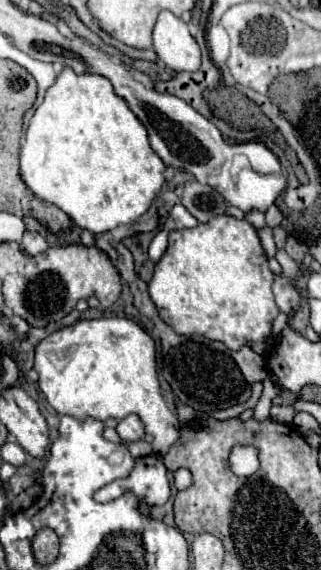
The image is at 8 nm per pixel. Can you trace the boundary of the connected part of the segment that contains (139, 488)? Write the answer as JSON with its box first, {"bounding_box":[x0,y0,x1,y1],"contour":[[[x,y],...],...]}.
{"bounding_box":[130,455,170,505],"contour":[[[148,455],[136,459],[134,477],[130,477],[130,491],[146,505],[164,505],[170,497],[170,483],[166,477],[166,467],[160,457]]]}

